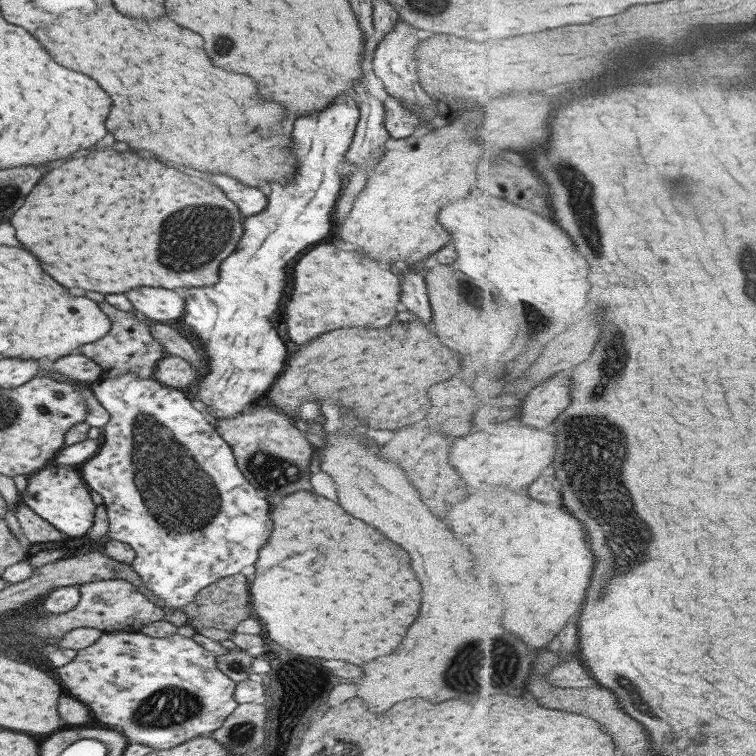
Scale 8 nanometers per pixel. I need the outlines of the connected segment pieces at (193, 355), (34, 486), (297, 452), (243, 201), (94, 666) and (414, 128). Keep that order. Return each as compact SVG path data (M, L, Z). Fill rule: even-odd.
M135 310L130 313L137 320L144 320L146 322L151 338L162 346L164 355L178 356L186 360L198 372L199 376L207 372L207 363L204 356L199 354L186 338L177 333L176 329L156 321L151 321L145 315L141 315L140 312Z
M51 464L25 477L25 491L18 494L19 504L30 508L37 516L62 532L64 538L79 538L87 533L93 522L95 505L89 497L89 488L73 468Z
M251 404L239 417L215 419L214 424L215 430L235 456L235 464L241 470L243 478L263 498L281 498L295 490L311 490L307 466L313 450L309 442L301 436L301 432L293 428L289 420L273 408L269 404L261 407Z
M209 176L215 184L219 184L219 188L223 190L223 194L229 198L229 201L235 204L239 209L239 214L243 218L253 216L265 209L266 196L263 196L257 187L243 186L237 180L229 178L229 176Z
M140 632L103 633L91 646L77 651L77 655L73 660L61 667L55 668L54 678L59 678L59 680L65 684L65 688L73 694L73 698L79 700L79 702L83 702L83 704L91 710L91 714L93 714L92 718L96 722L99 722L99 724L107 724L109 728L119 726L119 730L117 731L121 732L127 739L129 745L143 744L143 746L149 746L149 748L153 750L165 750L166 748L177 746L194 736L209 736L210 732L219 728L223 720L225 720L238 705L238 702L235 702L232 697L236 683L233 682L234 680L227 678L222 672L219 672L219 669L216 667L215 658L216 656L213 655L213 653L204 650L192 639L183 638L176 633L167 638L149 638L149 636L144 636Z
M388 96L382 102L382 107L384 112L382 123L390 139L405 139L419 132L420 118L416 116L414 110L404 108L400 100Z

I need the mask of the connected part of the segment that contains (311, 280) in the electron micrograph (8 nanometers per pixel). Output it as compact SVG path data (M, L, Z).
M319 242L300 255L293 266L293 289L285 304L284 320L287 336L295 344L305 344L323 332L345 326L389 326L397 314L399 280L381 270L377 262L365 260L357 252L339 250L327 242Z

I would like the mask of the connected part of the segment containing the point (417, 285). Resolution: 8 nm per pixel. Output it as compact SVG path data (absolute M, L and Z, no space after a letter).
M407 270L403 274L403 282L401 282L401 304L405 304L405 308L415 314L423 324L431 322L431 310L427 304L427 294L425 294L425 284L423 278L417 272Z

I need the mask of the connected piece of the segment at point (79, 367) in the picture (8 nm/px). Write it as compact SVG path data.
M73 353L47 363L49 371L57 371L73 382L90 384L100 376L102 368L85 355Z

